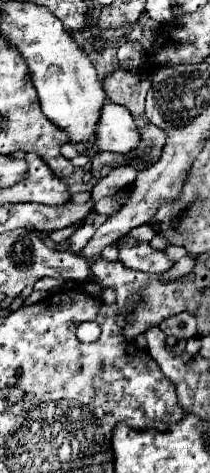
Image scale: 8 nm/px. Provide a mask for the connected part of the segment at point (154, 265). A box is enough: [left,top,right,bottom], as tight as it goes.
[119,239,171,273]

